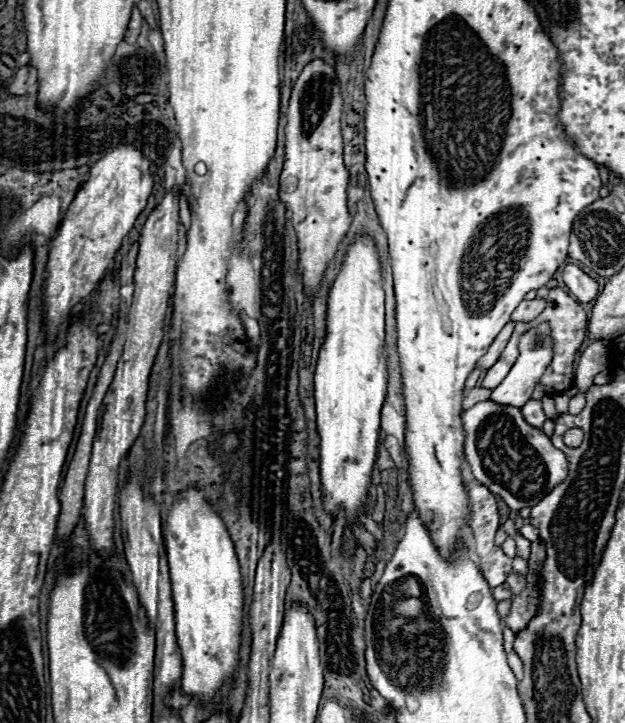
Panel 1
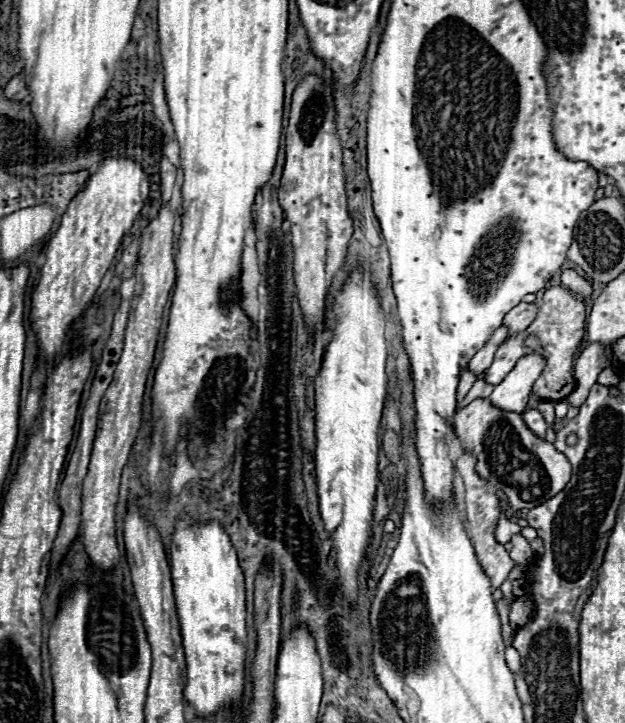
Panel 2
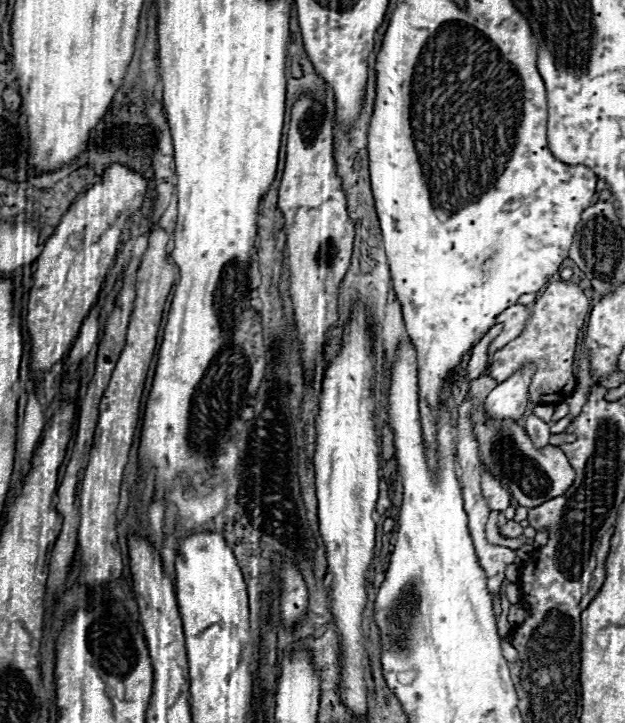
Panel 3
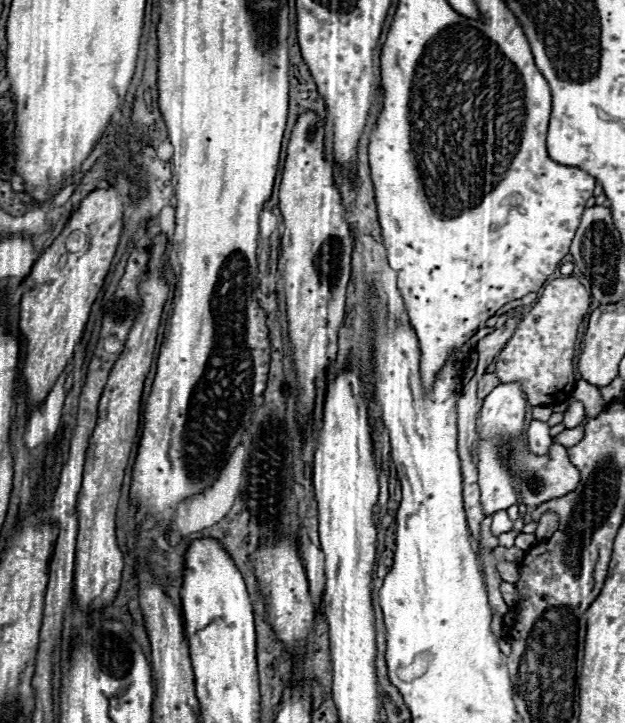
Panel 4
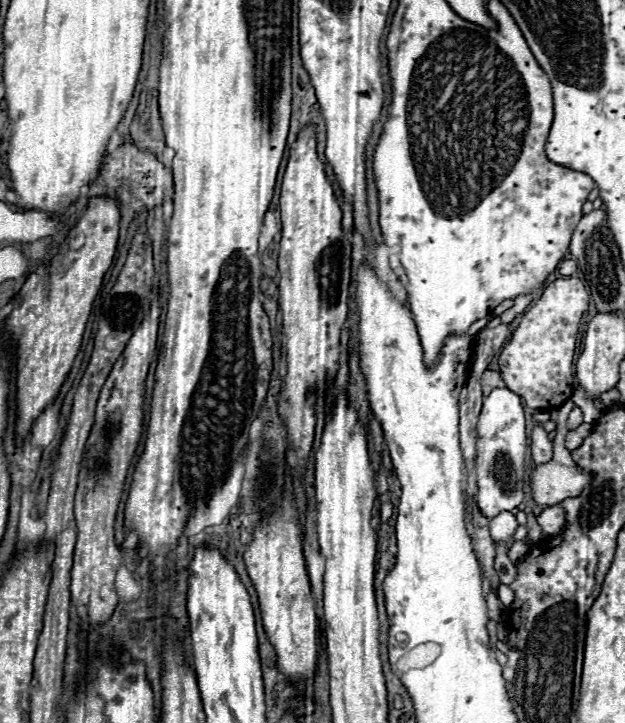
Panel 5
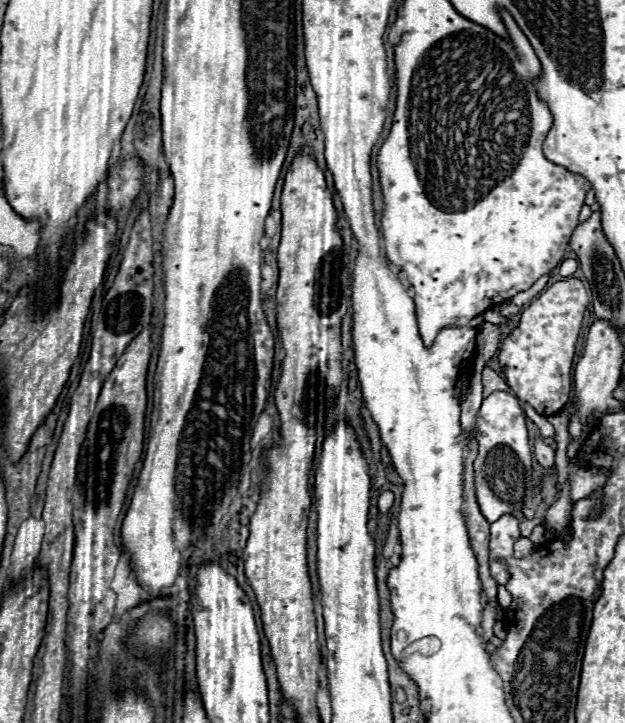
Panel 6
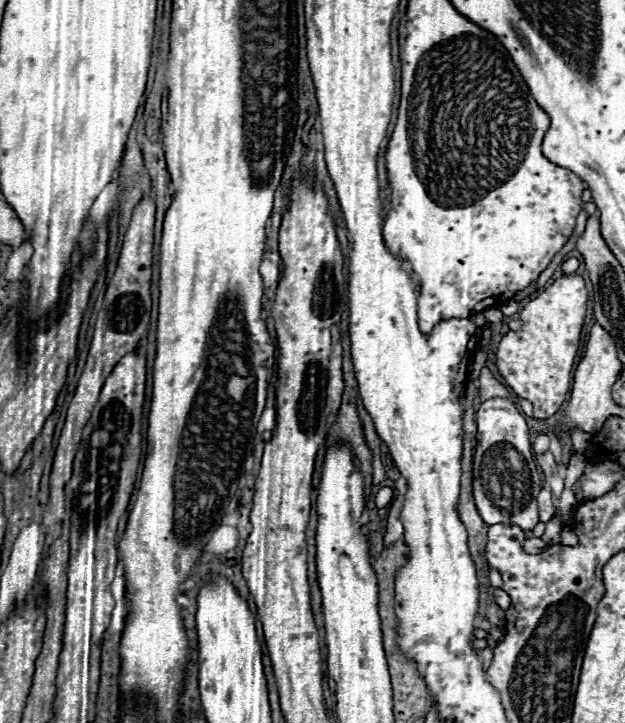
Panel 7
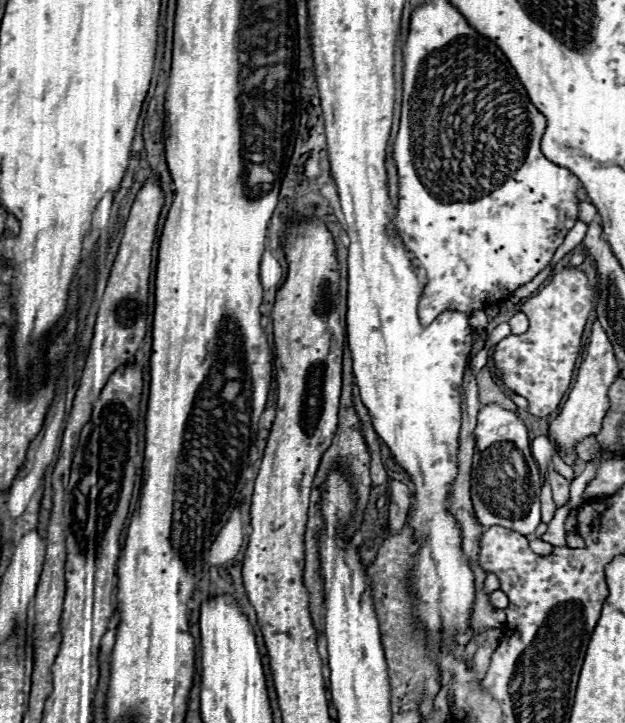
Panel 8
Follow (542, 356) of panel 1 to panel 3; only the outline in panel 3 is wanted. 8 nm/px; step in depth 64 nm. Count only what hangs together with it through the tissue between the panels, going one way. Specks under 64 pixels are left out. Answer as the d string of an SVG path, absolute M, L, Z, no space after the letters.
M526 364L522 370L514 372L508 380L500 382L484 400L488 416L494 418L514 418L518 420L528 404L528 386L536 372L534 364Z

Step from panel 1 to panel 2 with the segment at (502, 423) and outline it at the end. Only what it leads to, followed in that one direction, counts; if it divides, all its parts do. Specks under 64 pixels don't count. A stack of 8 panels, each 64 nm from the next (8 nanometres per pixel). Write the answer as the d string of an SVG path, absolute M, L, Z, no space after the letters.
M474 400L454 414L454 430L462 448L476 458L476 474L504 492L512 510L534 508L552 498L570 480L570 462L550 442L532 434L516 412L504 412L488 400Z

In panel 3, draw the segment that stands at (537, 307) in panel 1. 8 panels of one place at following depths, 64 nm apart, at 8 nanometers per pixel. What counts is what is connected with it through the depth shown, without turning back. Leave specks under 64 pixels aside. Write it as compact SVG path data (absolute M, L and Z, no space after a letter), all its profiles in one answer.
M524 304L510 306L506 312L502 312L500 318L498 318L498 322L504 324L504 330L502 330L502 334L490 344L488 354L492 356L498 348L506 346L506 342L514 340L514 338L524 330L524 326L526 326L526 322L530 320L530 316L532 316L532 306L524 306Z

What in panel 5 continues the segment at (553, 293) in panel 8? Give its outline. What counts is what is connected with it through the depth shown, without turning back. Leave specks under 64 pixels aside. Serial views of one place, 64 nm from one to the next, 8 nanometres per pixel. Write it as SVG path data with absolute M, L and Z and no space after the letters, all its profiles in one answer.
M560 278L546 286L540 300L524 312L512 338L504 344L498 364L500 374L510 390L524 396L534 410L554 410L574 392L574 350L576 336L590 296L578 278Z

